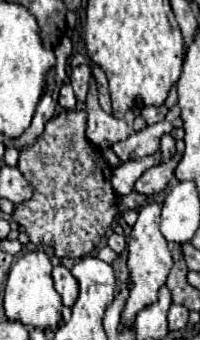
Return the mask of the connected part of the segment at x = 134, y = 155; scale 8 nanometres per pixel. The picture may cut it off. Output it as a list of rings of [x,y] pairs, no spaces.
[[[173,105],[173,109],[169,109],[167,117],[163,123],[155,123],[149,125],[147,129],[131,135],[125,141],[119,141],[113,145],[113,151],[117,153],[117,157],[125,163],[129,159],[141,159],[145,155],[153,155],[159,149],[159,139],[163,133],[169,133],[173,129],[173,119],[179,117],[179,107]]]

